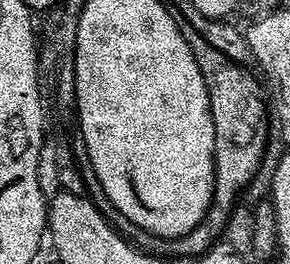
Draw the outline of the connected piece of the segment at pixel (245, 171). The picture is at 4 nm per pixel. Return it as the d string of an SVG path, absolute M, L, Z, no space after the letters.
M181 22L180 32L186 37L198 61L198 69L206 81L206 89L210 97L210 113L214 121L216 184L212 194L212 207L204 214L199 230L223 233L227 229L232 212L241 202L242 193L247 192L248 183L258 173L259 167L266 158L270 134L270 107L265 96L264 99L260 96L260 87L252 80L251 70L245 69L225 53L219 52L190 23Z

